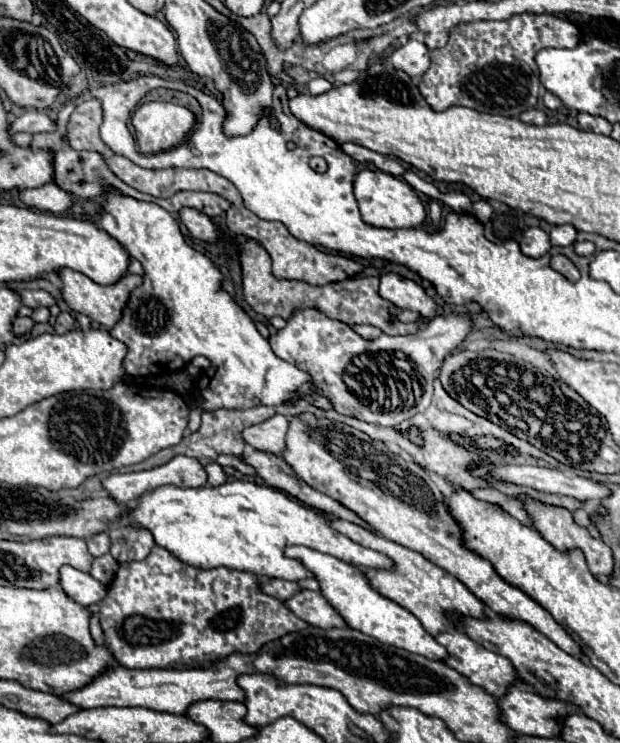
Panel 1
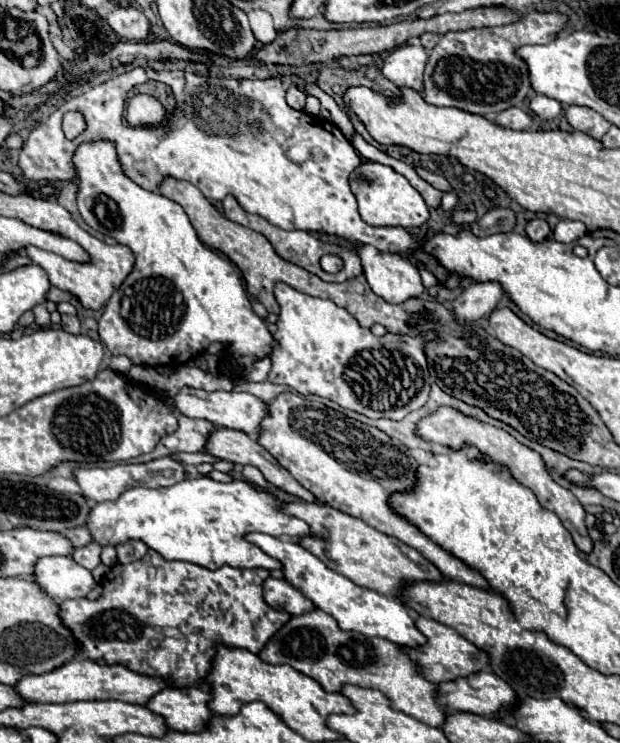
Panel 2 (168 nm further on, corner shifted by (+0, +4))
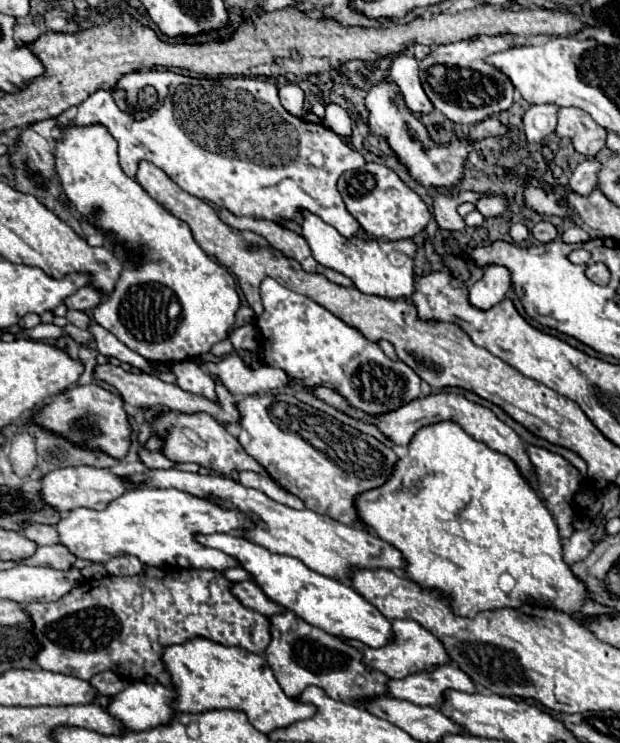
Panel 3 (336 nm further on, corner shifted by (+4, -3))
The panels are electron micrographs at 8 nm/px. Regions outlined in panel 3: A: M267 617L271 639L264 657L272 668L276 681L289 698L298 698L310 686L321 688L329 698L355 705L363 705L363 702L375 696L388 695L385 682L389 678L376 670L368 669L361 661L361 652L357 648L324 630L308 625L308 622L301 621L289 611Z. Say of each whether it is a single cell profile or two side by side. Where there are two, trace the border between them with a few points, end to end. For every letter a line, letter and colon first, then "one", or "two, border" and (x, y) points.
A: one

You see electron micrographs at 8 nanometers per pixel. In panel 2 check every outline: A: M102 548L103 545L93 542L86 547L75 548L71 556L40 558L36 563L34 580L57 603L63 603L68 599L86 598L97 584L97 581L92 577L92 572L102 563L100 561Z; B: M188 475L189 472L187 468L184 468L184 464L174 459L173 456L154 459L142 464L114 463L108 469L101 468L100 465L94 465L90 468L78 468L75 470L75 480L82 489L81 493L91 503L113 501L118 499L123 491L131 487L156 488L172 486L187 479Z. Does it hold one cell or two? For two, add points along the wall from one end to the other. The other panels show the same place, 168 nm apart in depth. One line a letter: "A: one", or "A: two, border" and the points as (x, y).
A: two, border (70, 556), (81, 565), (91, 572)
B: one

